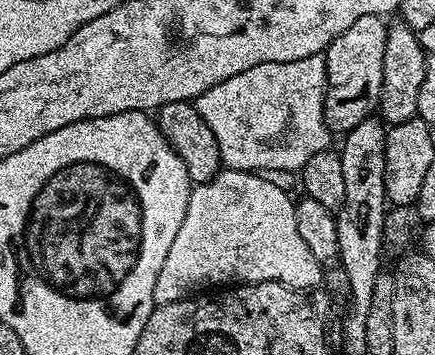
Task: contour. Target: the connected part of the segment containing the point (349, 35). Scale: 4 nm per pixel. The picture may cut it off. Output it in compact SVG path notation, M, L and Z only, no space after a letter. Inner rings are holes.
M363 16L349 28L338 34L334 42L322 53L326 62L328 89L324 95L324 120L333 133L343 134L354 130L358 122L369 119L377 111L382 94L382 56L386 54L386 30L388 24L379 16Z

